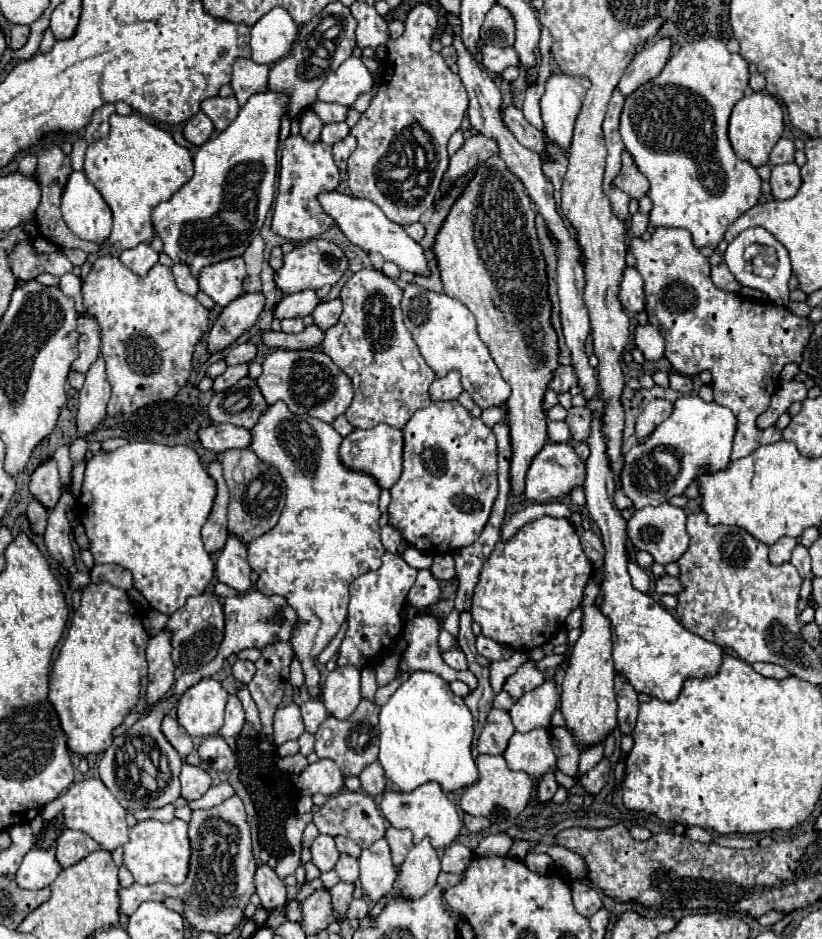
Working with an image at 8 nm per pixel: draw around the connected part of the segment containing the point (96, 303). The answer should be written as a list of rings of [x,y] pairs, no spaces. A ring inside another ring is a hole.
[[[100,255],[92,263],[90,273],[82,279],[82,299],[102,329],[102,357],[106,361],[106,379],[112,387],[108,415],[134,413],[144,405],[168,401],[186,385],[192,371],[192,353],[198,339],[210,327],[210,313],[196,297],[176,287],[170,267],[156,263],[146,277],[138,277],[124,267],[116,255]]]

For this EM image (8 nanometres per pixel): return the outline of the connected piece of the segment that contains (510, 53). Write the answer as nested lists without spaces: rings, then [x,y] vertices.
[[[486,45],[482,47],[482,65],[492,71],[492,73],[502,73],[506,67],[510,65],[520,65],[518,57],[516,57],[516,51],[514,47],[492,47],[492,45]]]

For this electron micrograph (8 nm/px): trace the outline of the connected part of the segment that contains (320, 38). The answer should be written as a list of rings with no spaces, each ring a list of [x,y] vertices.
[[[332,1],[322,9],[322,13],[318,13],[312,21],[300,27],[292,53],[270,67],[268,87],[290,95],[290,107],[288,107],[290,117],[294,117],[300,109],[310,107],[316,101],[316,93],[326,81],[326,77],[352,55],[352,49],[356,47],[354,31],[356,31],[356,19],[352,17],[350,9],[340,1]]]

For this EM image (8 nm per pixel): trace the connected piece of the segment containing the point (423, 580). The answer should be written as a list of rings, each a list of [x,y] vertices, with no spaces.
[[[422,571],[422,575],[416,577],[416,583],[412,585],[410,593],[408,593],[408,601],[412,605],[416,605],[418,609],[430,607],[432,603],[440,601],[440,587],[438,581],[434,579],[434,575],[430,571]]]

